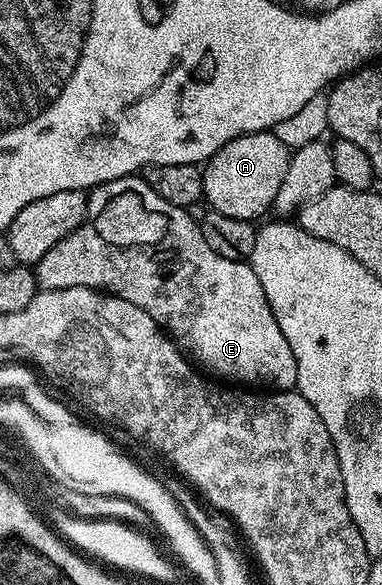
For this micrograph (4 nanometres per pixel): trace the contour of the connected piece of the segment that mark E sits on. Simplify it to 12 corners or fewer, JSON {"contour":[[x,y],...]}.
{"contour":[[137,174],[88,195],[39,288],[140,305],[211,376],[297,388],[249,262]]}

